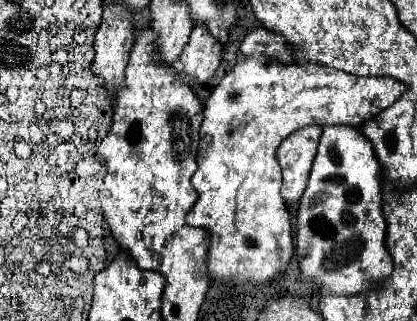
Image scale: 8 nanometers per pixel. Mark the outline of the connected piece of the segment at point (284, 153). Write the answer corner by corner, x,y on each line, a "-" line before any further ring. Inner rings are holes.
318,125
298,129
288,135
276,151
282,167
282,197
284,201
298,201
306,189
308,173
318,149
322,129

